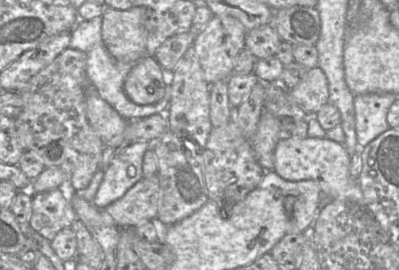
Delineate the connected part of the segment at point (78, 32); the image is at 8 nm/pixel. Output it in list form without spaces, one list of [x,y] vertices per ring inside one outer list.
[[[79,16],[79,21],[71,32],[71,41],[69,43],[69,48],[77,49],[83,51],[87,55],[87,65],[86,72],[90,83],[92,83],[100,97],[110,104],[118,114],[126,120],[137,120],[149,117],[154,114],[159,114],[164,109],[169,110],[170,102],[170,89],[166,86],[165,96],[161,101],[152,105],[138,105],[133,103],[124,92],[124,81],[130,70],[138,62],[127,62],[122,63],[116,61],[107,51],[101,36],[102,28],[102,17],[94,17],[91,20],[81,20]]]

